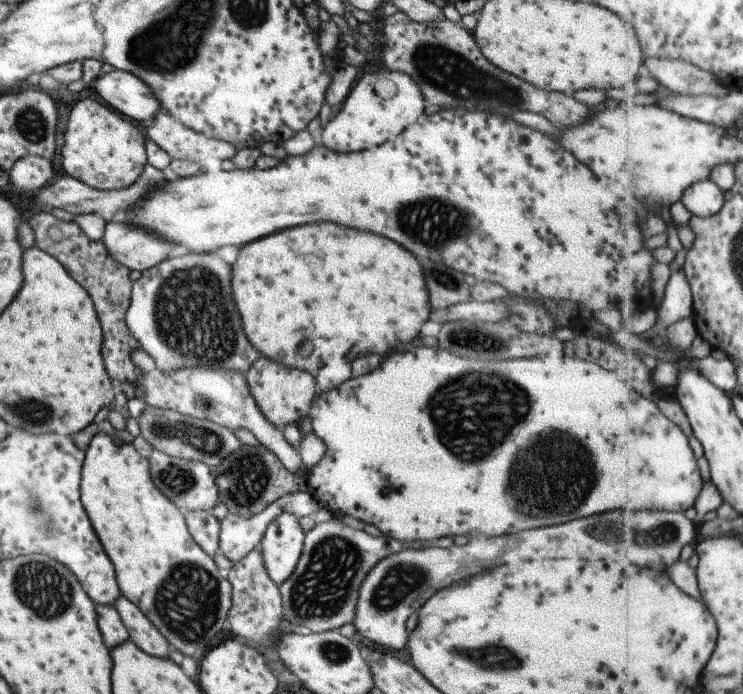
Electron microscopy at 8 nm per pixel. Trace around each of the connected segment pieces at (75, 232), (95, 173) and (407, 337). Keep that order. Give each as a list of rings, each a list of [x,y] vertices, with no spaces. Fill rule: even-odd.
[[[41,211],[28,222],[35,232],[35,247],[54,256],[90,296],[102,330],[102,357],[109,378],[116,386],[134,385],[142,378],[143,373],[130,359],[130,352],[141,348],[124,321],[132,291],[130,270],[108,253],[101,239],[92,241],[73,220],[65,222],[53,217],[49,211]]]
[[[93,98],[75,102],[70,110],[61,146],[61,168],[90,187],[122,189],[136,181],[146,162],[146,138],[136,122]]]
[[[329,222],[287,228],[287,230],[281,230],[281,232],[275,232],[271,236],[265,236],[265,238],[259,238],[255,242],[245,244],[239,250],[237,260],[233,262],[232,299],[239,311],[243,332],[247,336],[247,340],[253,344],[253,348],[259,352],[259,355],[266,356],[277,364],[286,367],[306,370],[313,376],[321,366],[325,366],[329,360],[333,360],[333,356],[341,356],[341,360],[351,362],[357,358],[357,354],[387,354],[387,352],[395,350],[397,346],[411,342],[417,336],[417,330],[423,326],[423,322],[427,320],[427,314],[429,314],[429,300],[427,300],[427,288],[425,288],[421,266],[407,250],[403,250],[401,246],[397,246],[395,242],[391,242],[383,236],[343,228],[339,224],[329,224]],[[305,340],[311,344],[311,352],[307,356],[301,356],[301,354],[297,354],[297,346]]]

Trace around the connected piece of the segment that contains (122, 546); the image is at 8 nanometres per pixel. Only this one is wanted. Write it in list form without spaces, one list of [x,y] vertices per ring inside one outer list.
[[[97,430],[84,450],[79,490],[83,510],[107,558],[115,566],[120,594],[139,608],[169,646],[199,662],[219,642],[219,632],[224,630],[223,622],[231,608],[229,581],[217,573],[213,559],[189,536],[183,512],[153,484],[147,454],[135,450],[132,444],[117,446],[106,433]]]

